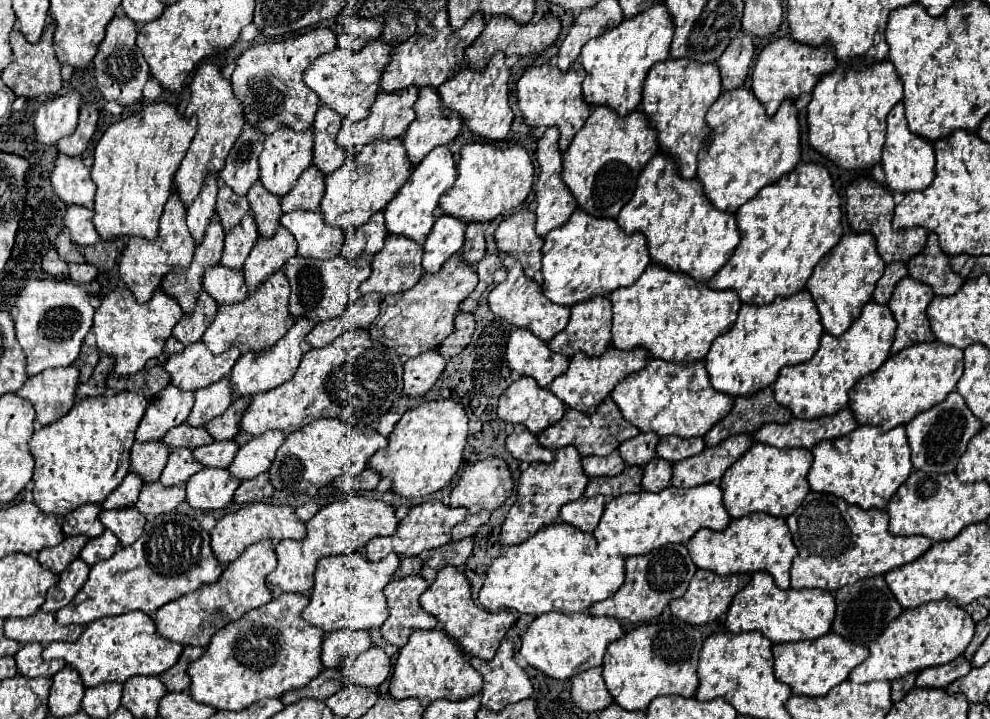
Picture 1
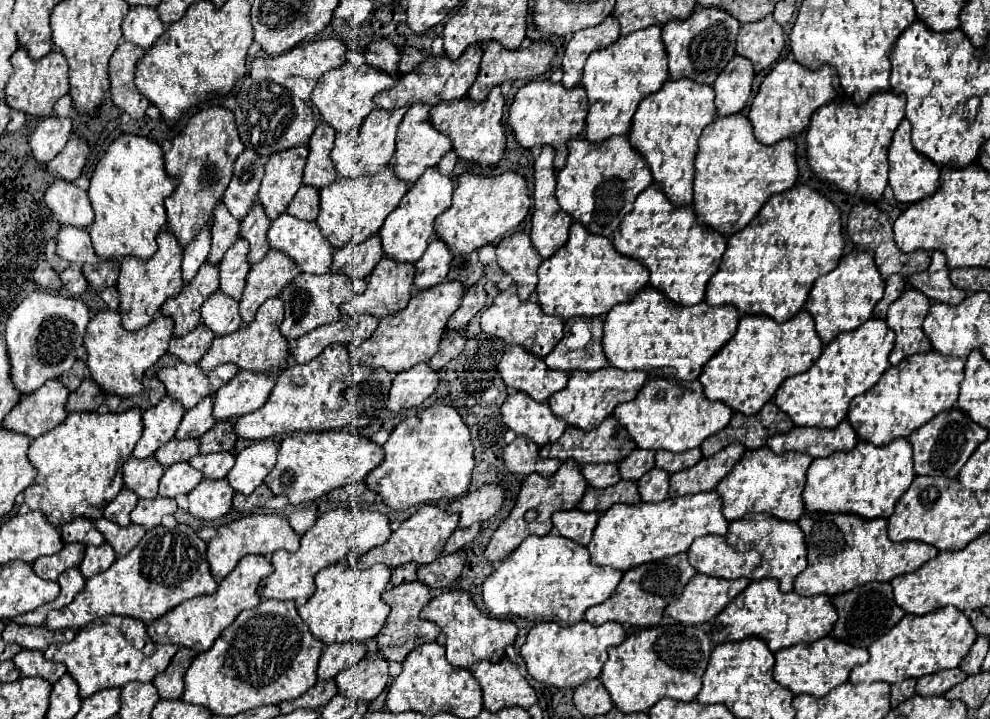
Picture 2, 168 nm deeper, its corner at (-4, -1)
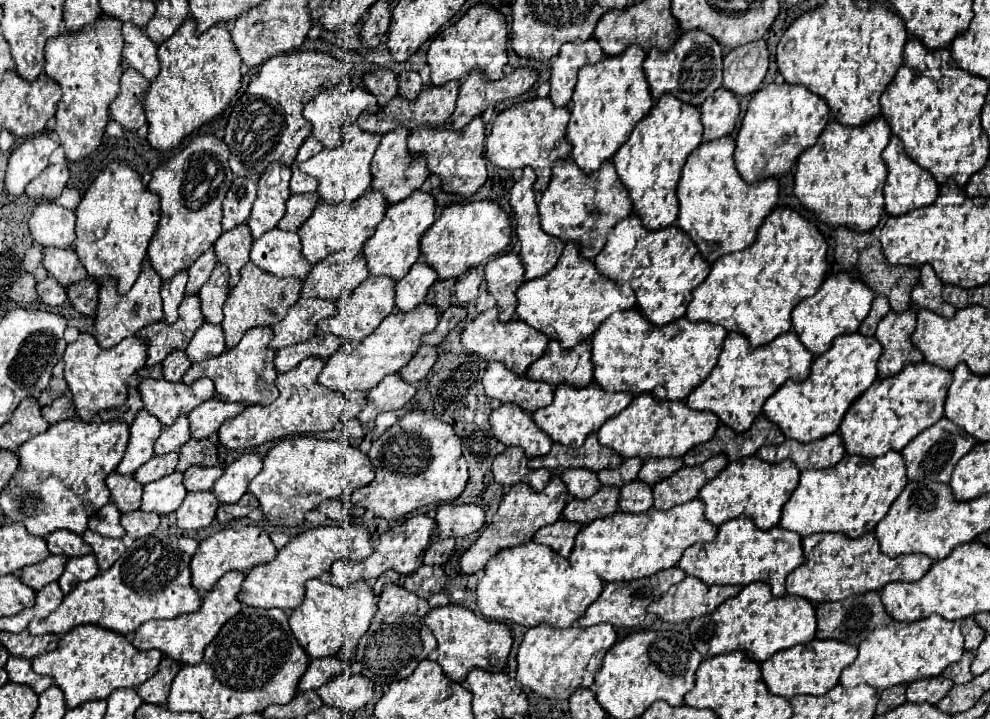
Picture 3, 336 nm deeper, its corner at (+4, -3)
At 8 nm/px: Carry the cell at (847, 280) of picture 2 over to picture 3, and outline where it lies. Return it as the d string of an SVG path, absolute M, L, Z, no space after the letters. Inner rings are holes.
M838 272L826 278L814 296L804 298L792 310L792 330L814 356L820 356L832 346L832 340L836 336L854 334L858 330L858 326L870 312L872 300L874 292L866 284L860 284L860 280L856 280L856 272Z

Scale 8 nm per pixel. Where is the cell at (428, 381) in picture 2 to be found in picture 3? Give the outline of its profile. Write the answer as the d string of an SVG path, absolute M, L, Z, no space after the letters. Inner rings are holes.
M398 374L386 376L378 386L374 386L366 398L368 398L368 408L362 408L358 414L360 422L370 422L376 418L380 412L388 410L398 410L404 404L410 402L410 398L416 394L416 388L408 382L404 382Z

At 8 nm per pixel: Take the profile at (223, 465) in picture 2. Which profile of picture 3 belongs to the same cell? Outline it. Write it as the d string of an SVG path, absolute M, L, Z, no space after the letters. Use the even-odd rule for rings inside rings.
M192 466L184 472L184 486L188 492L206 492L206 490L212 490L214 482L222 474L224 474L224 470L220 466L212 466L212 468Z

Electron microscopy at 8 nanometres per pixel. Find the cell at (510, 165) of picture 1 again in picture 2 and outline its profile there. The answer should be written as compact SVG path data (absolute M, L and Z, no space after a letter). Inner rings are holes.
M514 170L496 176L466 172L456 182L450 208L436 218L436 234L448 244L452 254L470 254L488 242L498 242L506 232L518 228L526 218L530 204L528 180L522 174Z

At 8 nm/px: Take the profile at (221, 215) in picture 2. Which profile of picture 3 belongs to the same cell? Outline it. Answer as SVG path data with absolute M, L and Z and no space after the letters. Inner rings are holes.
M212 248L200 256L200 260L196 260L196 264L192 264L192 268L188 268L188 284L186 284L186 294L198 294L200 286L210 278L212 270L216 266L216 258Z

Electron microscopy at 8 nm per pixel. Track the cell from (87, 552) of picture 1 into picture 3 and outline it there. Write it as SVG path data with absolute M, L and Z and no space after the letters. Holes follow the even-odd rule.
M92 554L88 556L80 556L76 560L68 560L66 562L66 568L64 568L64 574L60 576L58 580L58 586L64 594L68 594L78 582L82 580L90 580L98 574L98 564L96 564L96 558Z

